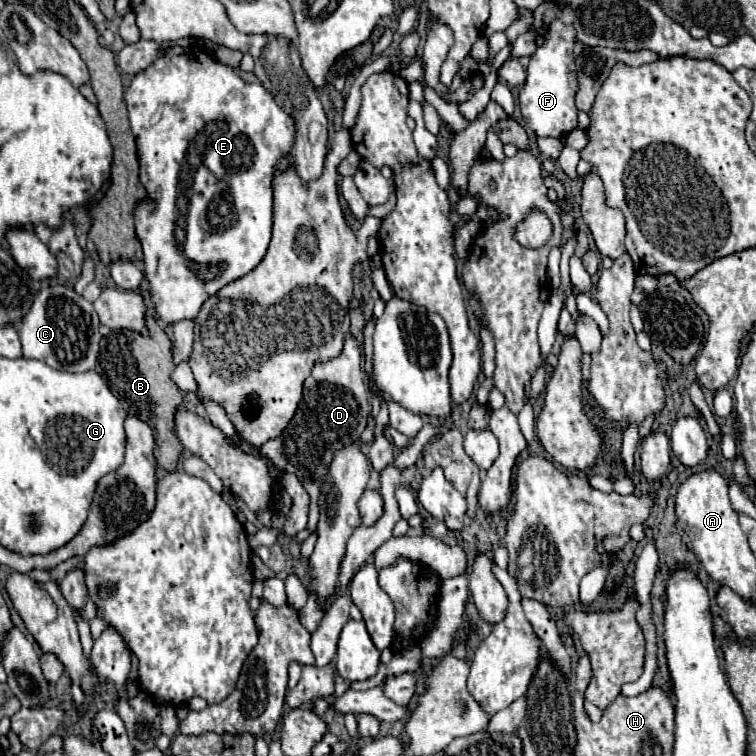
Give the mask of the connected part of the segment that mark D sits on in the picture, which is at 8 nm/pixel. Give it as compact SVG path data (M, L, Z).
M352 335L346 337L342 353L338 357L328 361L316 361L310 377L306 377L304 381L302 401L290 425L280 437L270 439L258 449L278 471L296 473L310 499L318 497L334 451L342 449L346 443L358 441L370 417L370 389L360 361L362 347Z

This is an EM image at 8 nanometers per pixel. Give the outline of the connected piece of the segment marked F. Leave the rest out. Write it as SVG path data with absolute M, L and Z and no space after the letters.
M560 19L552 21L546 33L546 43L538 47L538 51L530 57L528 79L520 89L518 103L526 125L538 137L564 137L578 123L578 109L574 105L574 93L578 91L578 79L574 69L574 57L584 49L582 43L576 41L576 33L572 25L564 25Z

